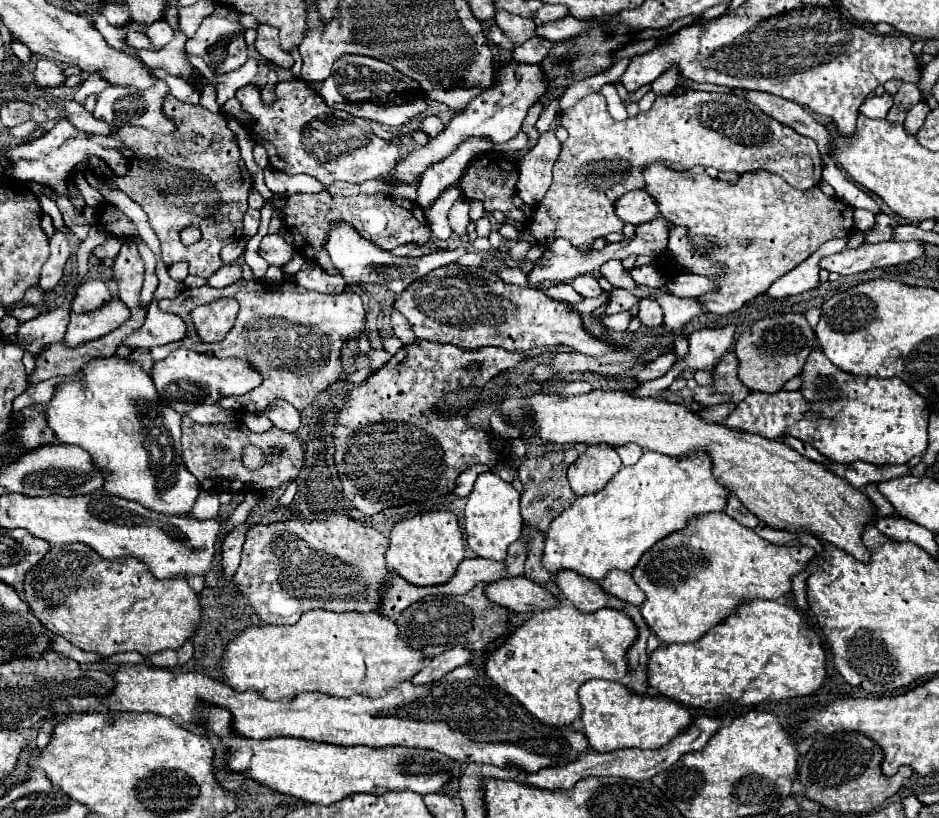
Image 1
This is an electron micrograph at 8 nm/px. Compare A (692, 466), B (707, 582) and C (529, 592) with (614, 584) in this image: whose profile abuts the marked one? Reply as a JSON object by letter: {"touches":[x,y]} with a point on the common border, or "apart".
{"A":{"touches":[612,570]},"B":{"touches":[639,588]},"C":"apart"}

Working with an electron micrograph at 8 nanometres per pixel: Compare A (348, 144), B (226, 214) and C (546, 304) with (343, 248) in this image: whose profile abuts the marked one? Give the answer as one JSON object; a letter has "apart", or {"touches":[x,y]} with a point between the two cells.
{"A":"apart","B":"apart","C":{"touches":[427,274]}}

